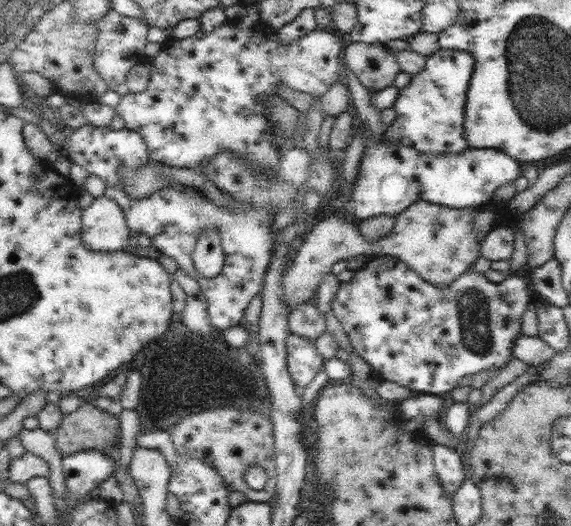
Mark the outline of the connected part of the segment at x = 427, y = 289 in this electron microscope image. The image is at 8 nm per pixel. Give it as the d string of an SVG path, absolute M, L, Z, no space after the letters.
M377 255L369 258L368 262L364 266L357 270L353 279L349 282L341 282L337 295L333 297L331 301L331 310L335 317L341 323L349 342L353 346L355 352L357 352L365 361L372 367L371 374L380 380L394 381L407 389L410 389L414 394L435 394L441 396L445 392L451 391L454 387L457 387L457 382L466 375L472 376L480 371L489 371L489 369L503 368L506 363L512 358L513 343L519 338L519 330L521 330L522 315L531 305L531 292L533 290L532 282L523 279L523 277L517 277L515 274L510 274L508 278L499 283L493 283L487 280L484 273L479 273L475 270L474 266L465 274L462 274L455 282L449 283L447 290L439 290L437 286L431 286L431 283L423 280L423 277L419 276L413 269L410 269L407 264L403 263L399 259L391 256Z

